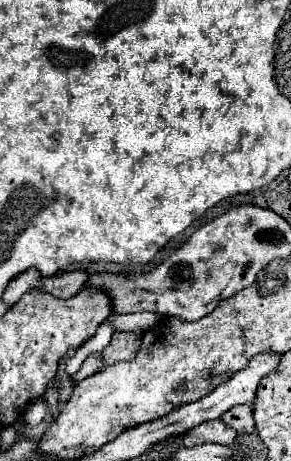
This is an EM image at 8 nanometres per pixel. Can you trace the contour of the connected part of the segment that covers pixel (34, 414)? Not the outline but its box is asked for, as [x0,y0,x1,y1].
[24,400,46,426]

